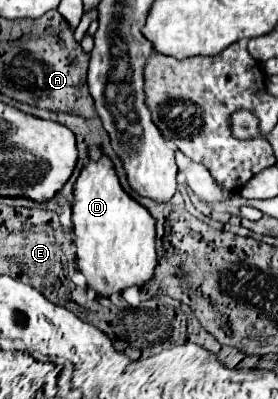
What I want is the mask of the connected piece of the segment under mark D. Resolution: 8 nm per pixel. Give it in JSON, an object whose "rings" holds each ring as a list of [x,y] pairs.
{"rings":[[[110,156],[90,160],[80,172],[74,184],[72,224],[78,270],[100,296],[122,292],[134,284],[142,286],[152,278],[156,266],[156,220],[142,204],[124,192]]]}

